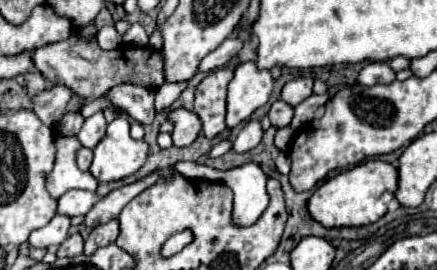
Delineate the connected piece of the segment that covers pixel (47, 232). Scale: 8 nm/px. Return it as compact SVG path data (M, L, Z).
M56 214L44 228L34 230L28 242L34 248L52 248L52 246L58 248L68 238L68 228L70 228L70 218Z

